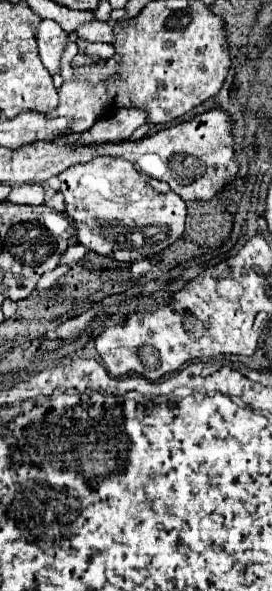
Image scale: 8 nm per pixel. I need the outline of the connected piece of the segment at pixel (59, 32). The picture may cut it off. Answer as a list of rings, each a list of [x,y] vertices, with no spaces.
[[[41,21],[37,31],[37,43],[39,43],[39,55],[45,65],[45,69],[55,75],[61,71],[61,55],[67,45],[67,33],[57,25],[55,21]]]

